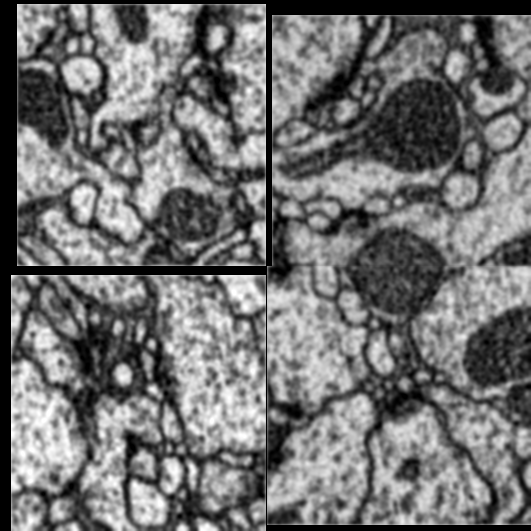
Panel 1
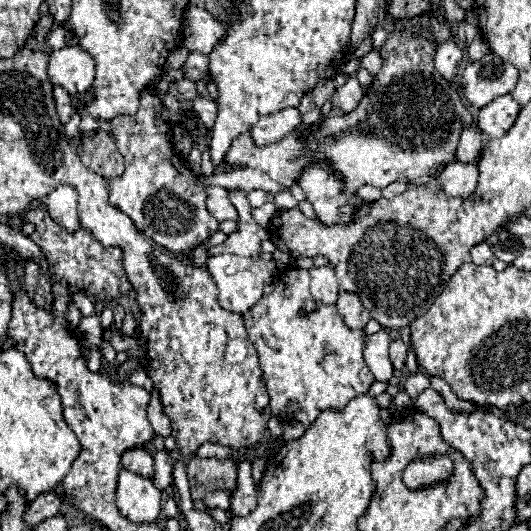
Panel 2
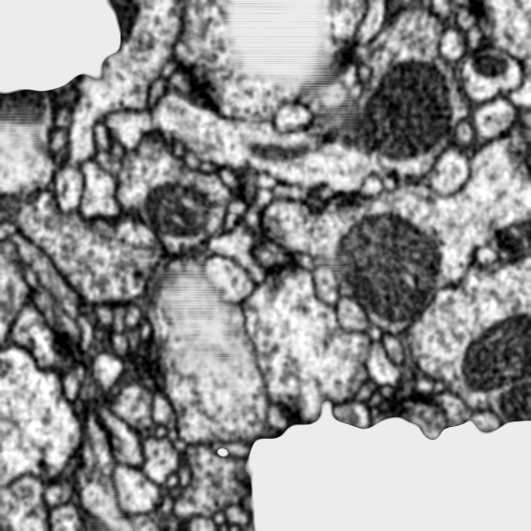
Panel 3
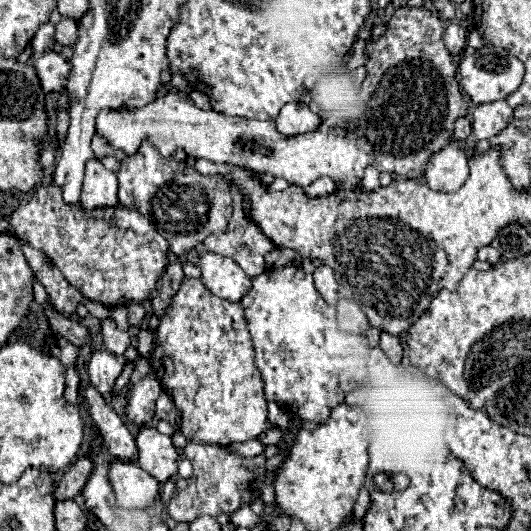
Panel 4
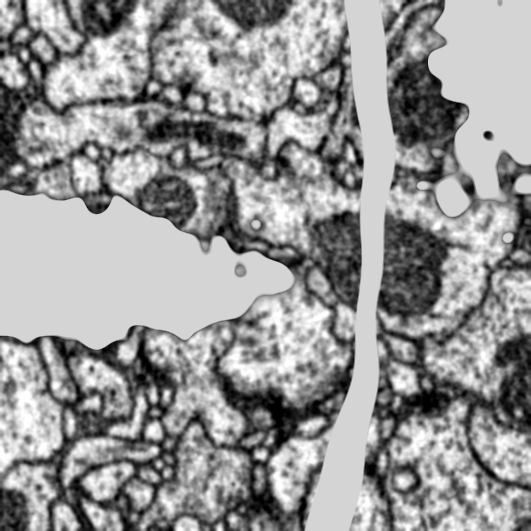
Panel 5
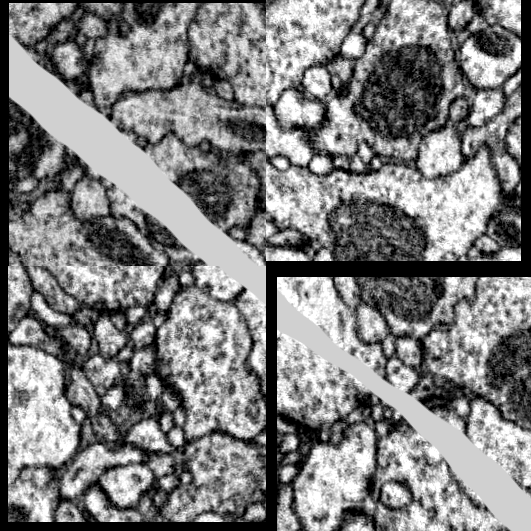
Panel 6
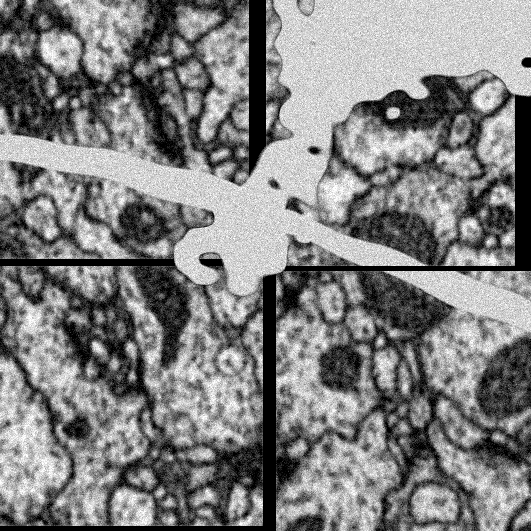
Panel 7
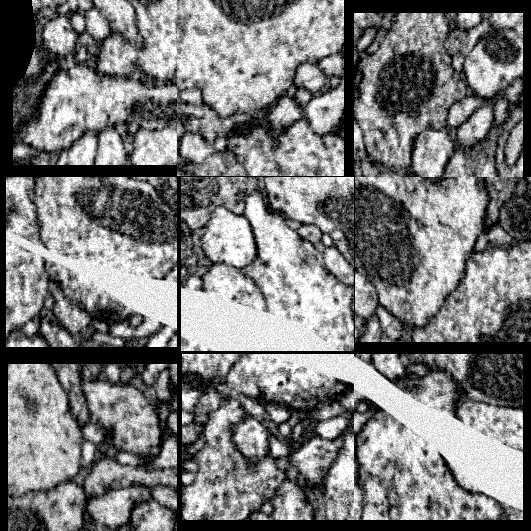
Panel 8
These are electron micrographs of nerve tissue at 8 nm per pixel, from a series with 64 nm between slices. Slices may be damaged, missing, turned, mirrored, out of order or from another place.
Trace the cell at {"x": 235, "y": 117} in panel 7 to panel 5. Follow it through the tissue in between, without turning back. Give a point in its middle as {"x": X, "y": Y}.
{"x": 286, "y": 125}

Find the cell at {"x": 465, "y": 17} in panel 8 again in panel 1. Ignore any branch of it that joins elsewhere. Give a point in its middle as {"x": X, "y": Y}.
{"x": 458, "y": 65}

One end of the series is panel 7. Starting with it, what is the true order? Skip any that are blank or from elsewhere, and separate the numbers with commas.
7, 2, 1, 3, 4, 6, 5, 8

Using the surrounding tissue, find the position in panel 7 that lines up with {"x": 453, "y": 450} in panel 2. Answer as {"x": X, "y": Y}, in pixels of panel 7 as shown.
{"x": 456, "y": 482}

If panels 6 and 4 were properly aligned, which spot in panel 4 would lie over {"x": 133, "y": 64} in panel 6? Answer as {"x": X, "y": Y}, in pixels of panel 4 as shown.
{"x": 108, "y": 79}

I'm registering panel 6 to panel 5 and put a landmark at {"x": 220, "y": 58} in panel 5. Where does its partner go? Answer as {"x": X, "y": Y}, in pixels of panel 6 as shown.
{"x": 244, "y": 48}

